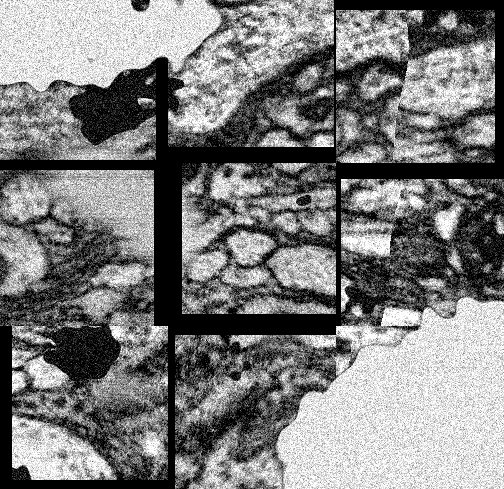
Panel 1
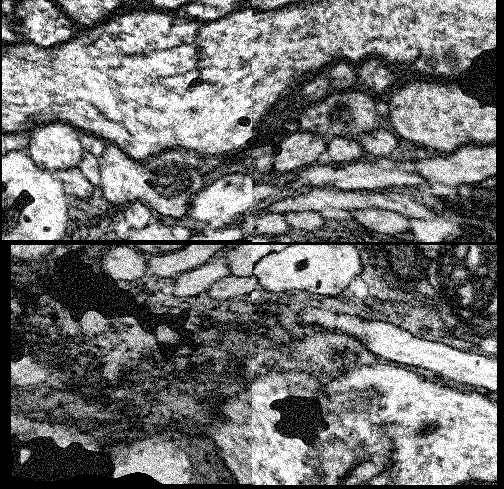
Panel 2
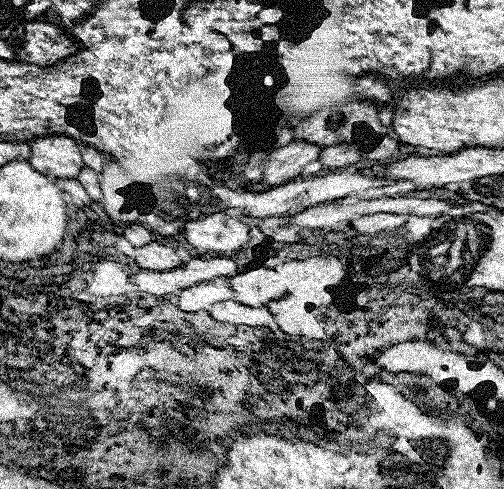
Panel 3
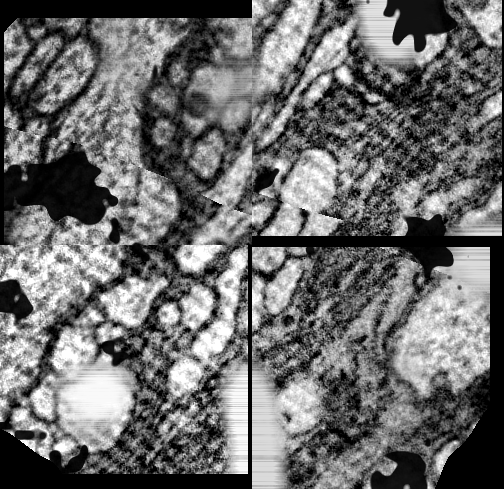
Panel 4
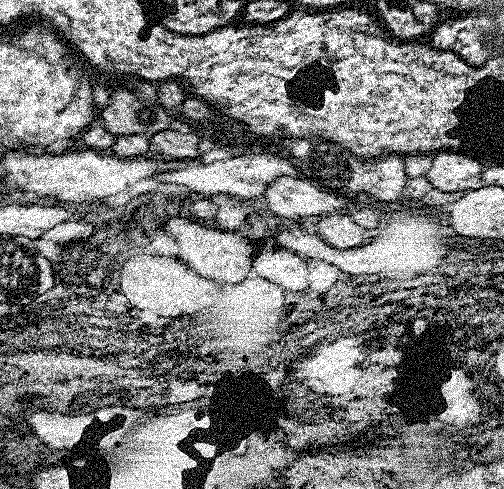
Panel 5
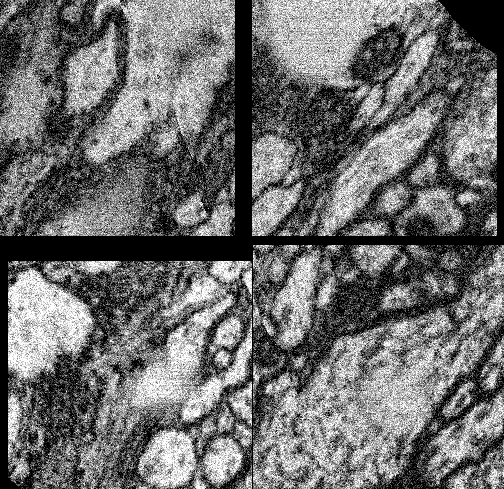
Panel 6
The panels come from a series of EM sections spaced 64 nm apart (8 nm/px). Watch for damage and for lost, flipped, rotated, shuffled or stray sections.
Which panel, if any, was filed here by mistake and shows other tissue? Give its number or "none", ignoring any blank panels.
none

